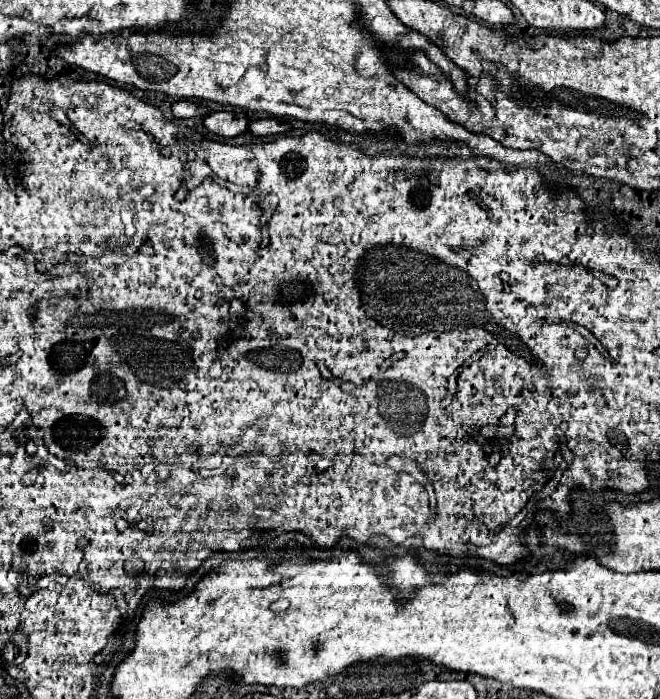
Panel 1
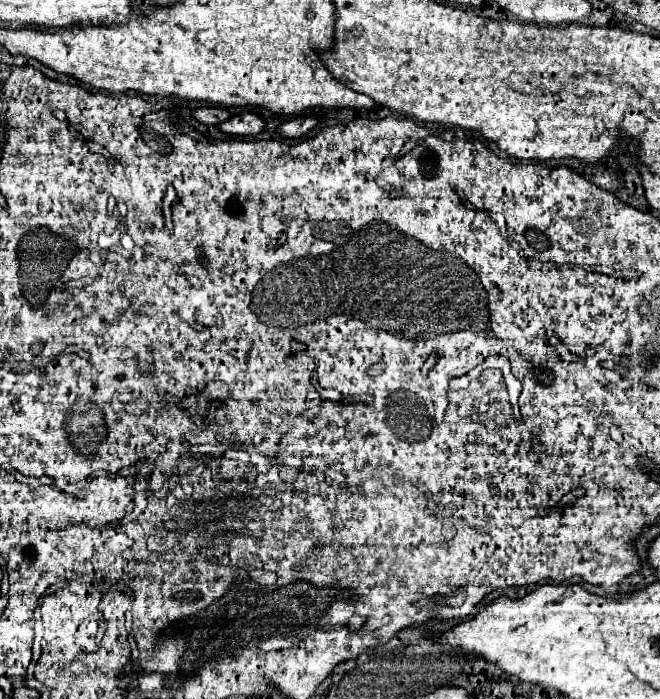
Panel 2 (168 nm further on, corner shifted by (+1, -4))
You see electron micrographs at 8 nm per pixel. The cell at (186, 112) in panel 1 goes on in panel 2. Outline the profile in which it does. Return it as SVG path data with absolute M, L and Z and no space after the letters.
M200 107L192 113L200 123L206 123L206 125L218 125L226 119L232 117L232 113L228 109L222 109L222 107Z

